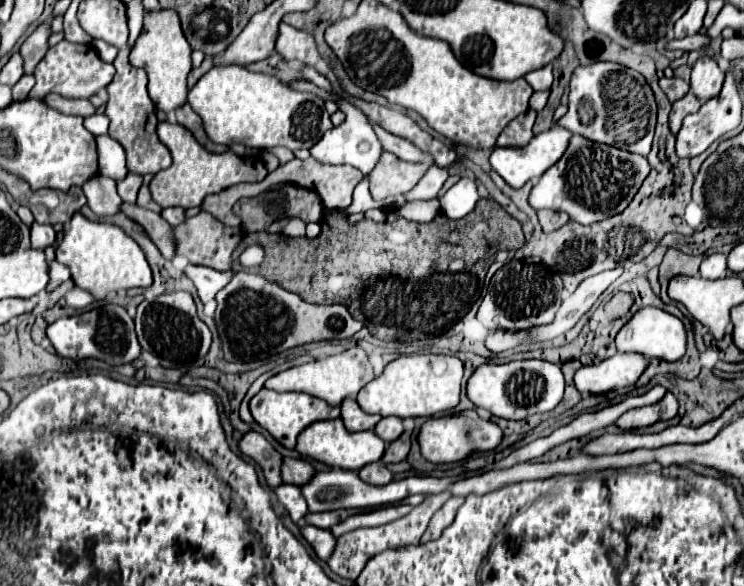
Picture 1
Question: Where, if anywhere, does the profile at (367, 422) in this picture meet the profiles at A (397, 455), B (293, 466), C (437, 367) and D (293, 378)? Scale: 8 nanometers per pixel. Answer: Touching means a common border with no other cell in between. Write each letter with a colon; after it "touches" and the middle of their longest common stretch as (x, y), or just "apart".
A: apart
B: apart
C: touches (366, 411)
D: touches (347, 397)

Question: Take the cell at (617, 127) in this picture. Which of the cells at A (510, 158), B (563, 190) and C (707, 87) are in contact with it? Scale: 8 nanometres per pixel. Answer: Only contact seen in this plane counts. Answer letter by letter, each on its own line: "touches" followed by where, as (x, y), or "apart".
A: touches (565, 128)
B: touches (609, 145)
C: apart

